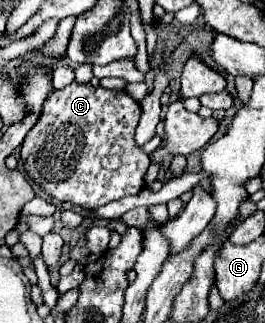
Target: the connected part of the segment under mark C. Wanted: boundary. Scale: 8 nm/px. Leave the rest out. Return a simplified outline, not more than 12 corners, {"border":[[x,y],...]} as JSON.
{"border":[[70,83],[20,147],[76,209],[144,189],[126,91]]}

